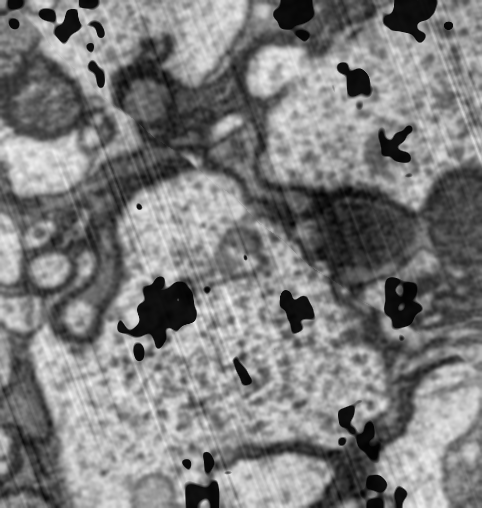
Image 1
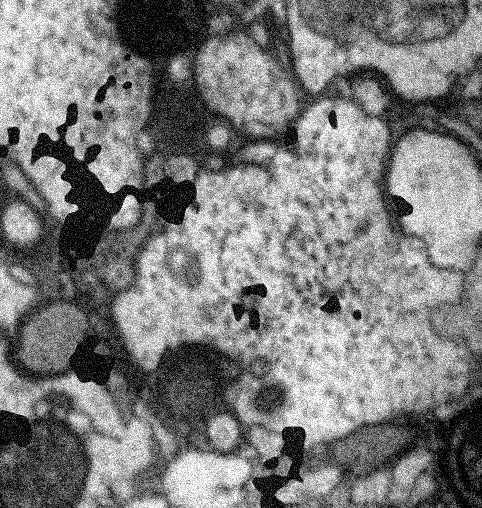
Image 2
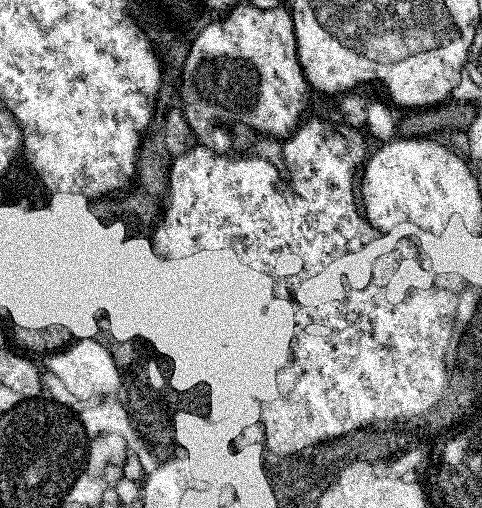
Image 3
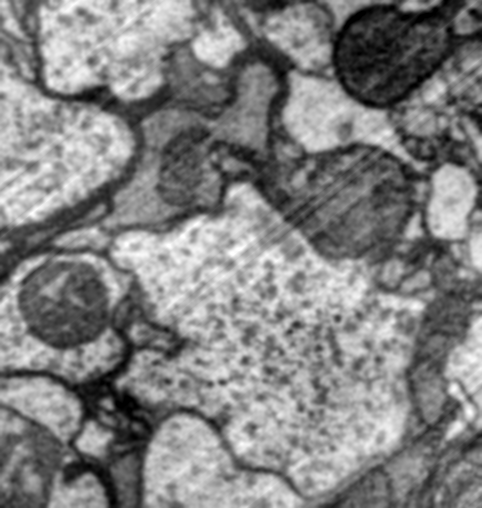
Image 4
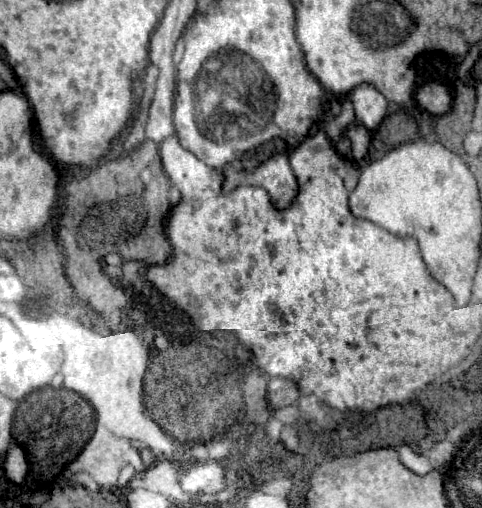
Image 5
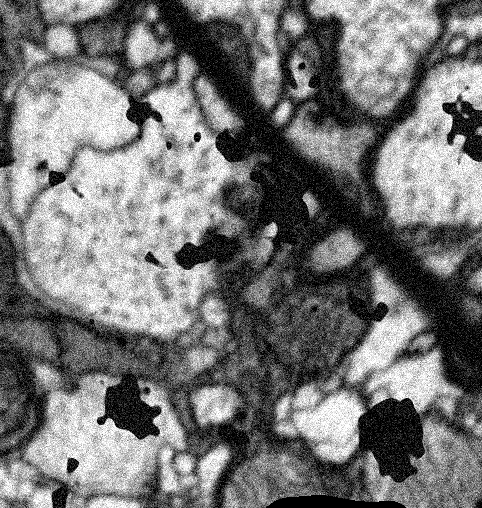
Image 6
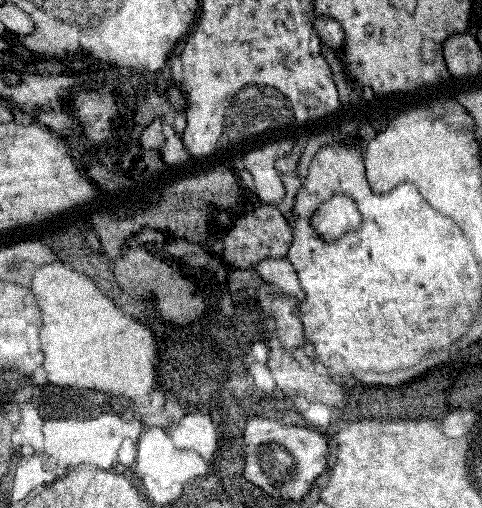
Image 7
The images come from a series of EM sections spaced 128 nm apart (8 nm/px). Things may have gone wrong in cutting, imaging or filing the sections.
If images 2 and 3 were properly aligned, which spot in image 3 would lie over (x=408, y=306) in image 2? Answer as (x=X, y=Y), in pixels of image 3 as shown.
(x=390, y=322)

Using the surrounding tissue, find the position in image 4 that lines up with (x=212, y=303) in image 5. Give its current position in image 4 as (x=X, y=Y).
(x=272, y=259)

